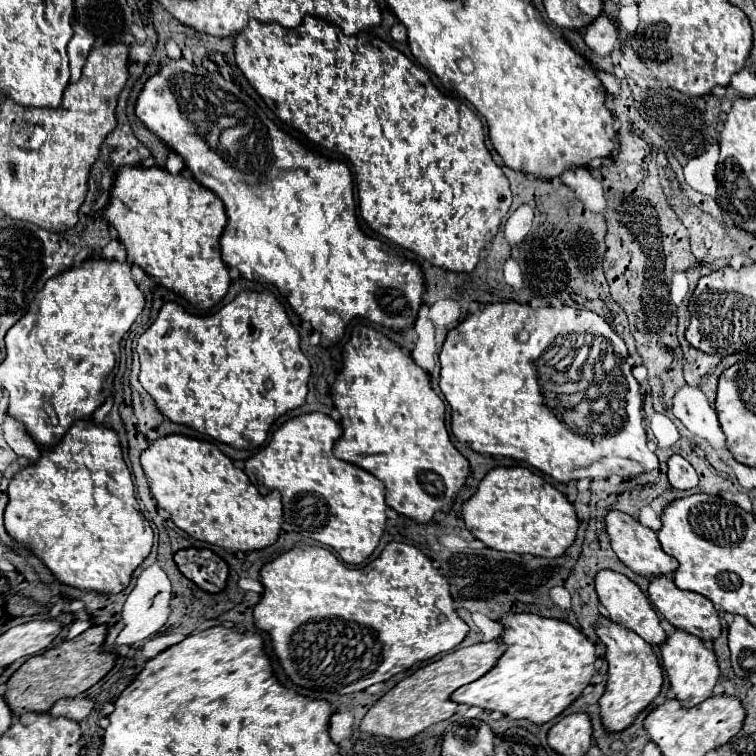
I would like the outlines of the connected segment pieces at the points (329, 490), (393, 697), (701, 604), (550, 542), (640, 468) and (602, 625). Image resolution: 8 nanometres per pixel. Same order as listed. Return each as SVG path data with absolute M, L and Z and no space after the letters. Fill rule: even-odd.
M308 413L286 421L278 431L274 431L270 443L258 451L258 455L246 461L246 475L250 477L252 485L258 487L262 495L270 491L280 491L282 505L284 505L284 525L282 531L286 533L300 533L310 537L330 549L334 549L346 565L360 565L366 561L372 551L378 547L378 541L386 527L386 489L382 481L374 475L368 475L364 469L350 465L342 459L336 459L332 453L334 443L340 439L342 429L324 413Z
M494 639L488 643L476 643L472 647L450 651L442 659L436 659L436 661L424 665L422 669L418 669L410 677L402 679L394 689L390 689L384 697L380 697L376 701L376 705L362 719L360 731L378 735L378 737L390 737L390 739L410 739L410 737L422 733L424 729L428 729L430 725L450 719L458 707L450 699L450 695L458 687L468 685L468 683L476 681L478 677L486 675L496 665L496 661L504 653L504 649L506 647L504 647L502 639Z
M654 577L654 581L650 581L648 597L650 597L650 603L656 607L656 611L662 613L670 621L672 627L676 627L684 633L696 635L702 641L714 641L720 637L720 617L712 605L712 601L708 601L706 597L702 597L698 593L678 589L674 585L672 577Z
M496 467L492 469L478 485L478 491L472 499L464 503L462 509L466 529L480 539L486 547L506 553L530 553L536 557L560 557L576 539L578 531L578 517L574 505L550 483L546 483L540 475L532 473L526 467Z
M516 301L508 303L490 303L482 311L466 317L456 329L450 329L440 351L440 389L452 407L450 429L460 443L466 443L476 453L490 453L512 457L516 461L526 461L528 465L540 469L560 483L578 481L578 479L608 479L610 475L620 475L622 479L632 479L646 471L658 467L658 457L646 445L646 429L642 417L642 397L630 397L622 401L622 417L614 411L610 401L598 399L588 403L586 399L576 405L574 423L562 425L562 419L552 411L552 405L546 405L546 397L540 391L536 361L552 349L564 335L592 333L608 339L612 343L612 353L618 363L624 363L622 357L628 357L624 341L616 331L606 323L604 317L592 311L578 311L574 307L540 307L532 309L530 305L520 305ZM602 403L602 411L596 413L596 421L590 421L592 411L588 407ZM590 433L606 433L606 437L590 437Z
M608 619L598 621L598 637L606 645L606 661L608 661L608 683L606 691L600 699L600 719L606 731L622 733L630 725L634 725L636 717L646 711L656 695L662 689L662 669L654 655L654 649L636 633L622 629L622 625L614 625Z

